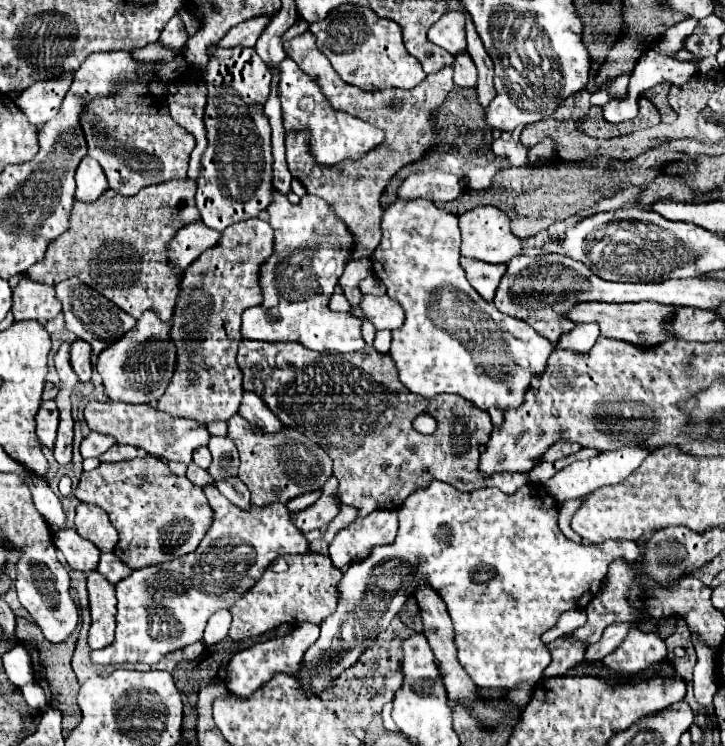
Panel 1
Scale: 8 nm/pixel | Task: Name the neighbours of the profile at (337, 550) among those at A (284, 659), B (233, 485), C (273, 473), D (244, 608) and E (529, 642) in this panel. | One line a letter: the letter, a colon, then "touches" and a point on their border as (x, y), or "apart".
A: apart
B: apart
C: apart
D: touches (334, 564)
E: touches (379, 544)

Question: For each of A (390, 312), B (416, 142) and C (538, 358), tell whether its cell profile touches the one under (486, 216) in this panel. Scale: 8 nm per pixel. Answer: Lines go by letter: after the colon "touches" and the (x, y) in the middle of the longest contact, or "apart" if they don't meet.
A: apart
B: apart
C: touches (460, 235)

